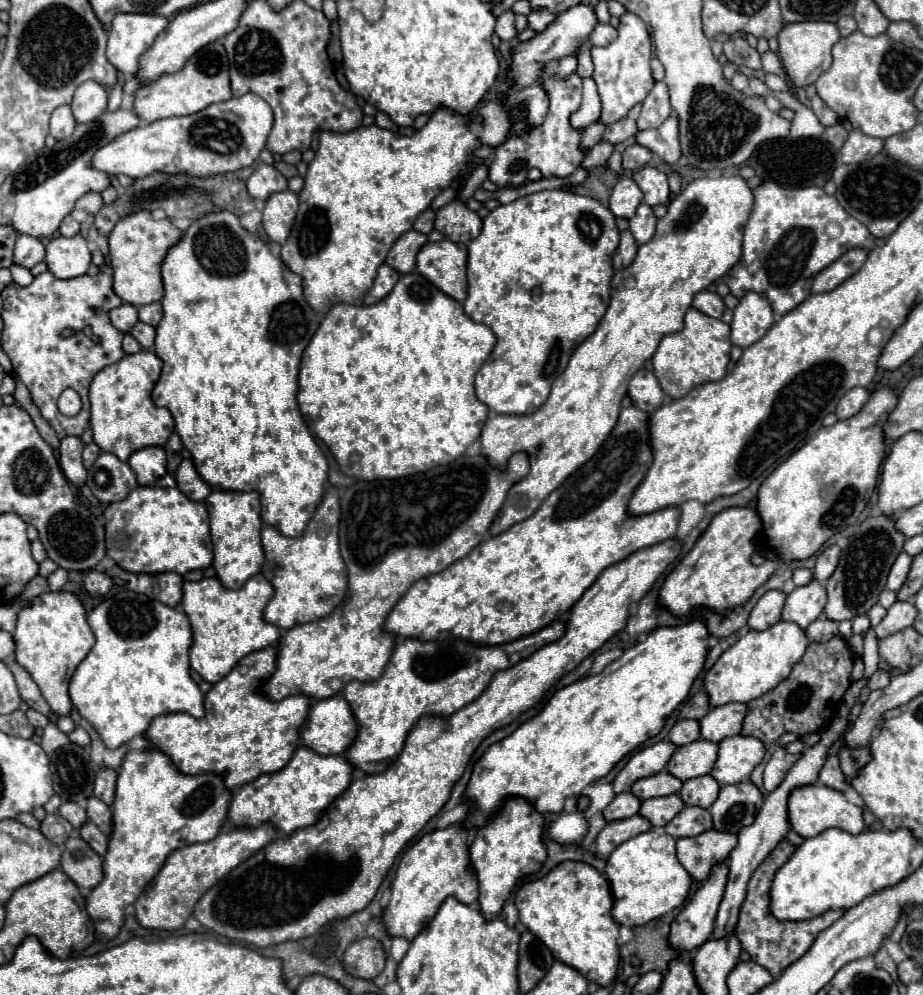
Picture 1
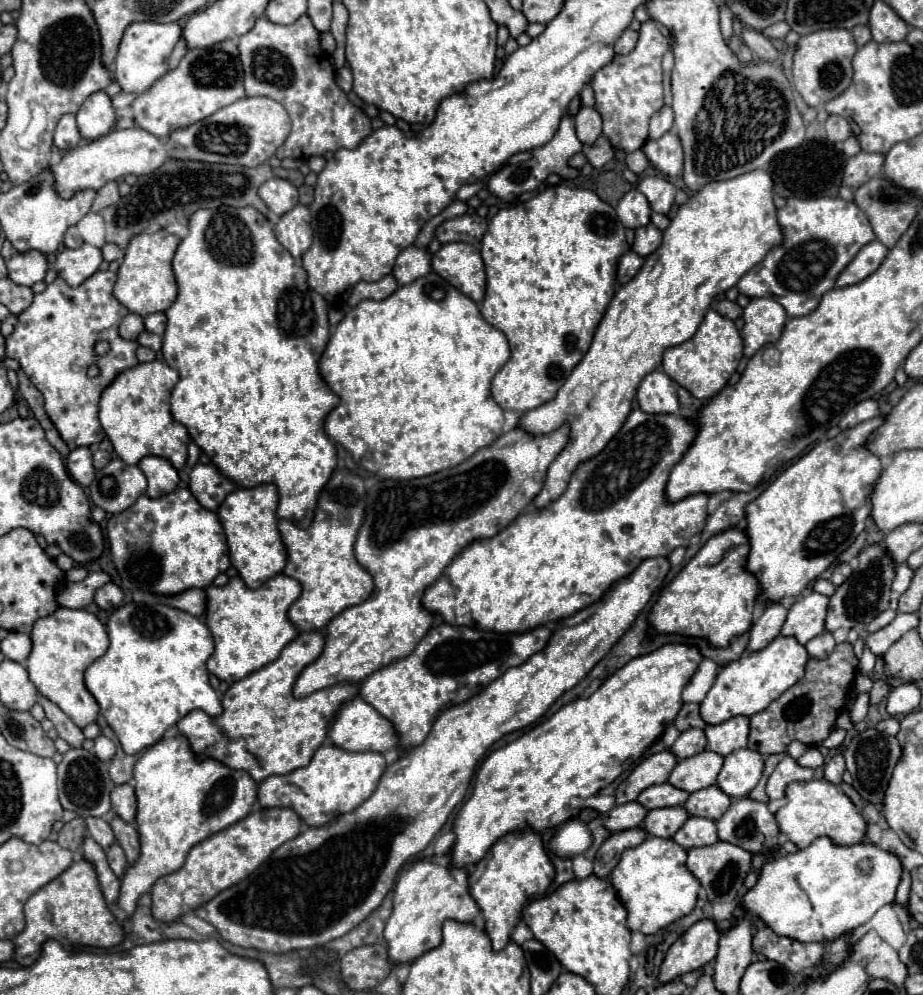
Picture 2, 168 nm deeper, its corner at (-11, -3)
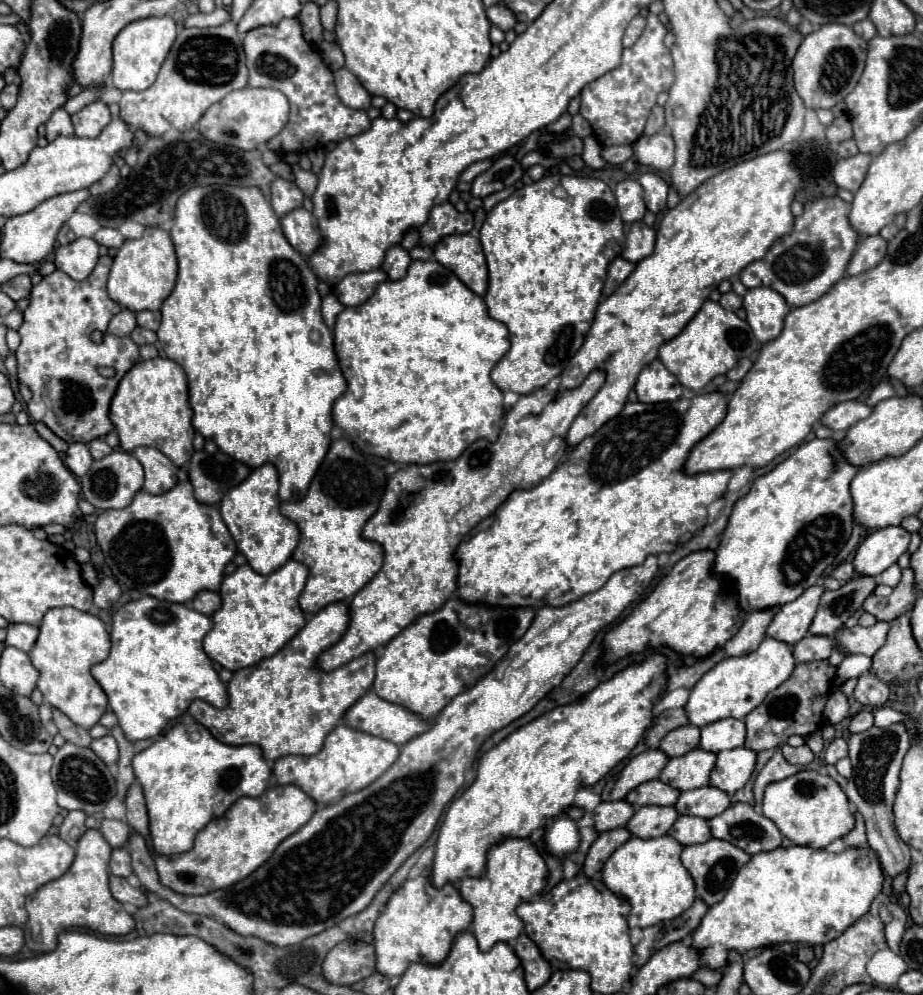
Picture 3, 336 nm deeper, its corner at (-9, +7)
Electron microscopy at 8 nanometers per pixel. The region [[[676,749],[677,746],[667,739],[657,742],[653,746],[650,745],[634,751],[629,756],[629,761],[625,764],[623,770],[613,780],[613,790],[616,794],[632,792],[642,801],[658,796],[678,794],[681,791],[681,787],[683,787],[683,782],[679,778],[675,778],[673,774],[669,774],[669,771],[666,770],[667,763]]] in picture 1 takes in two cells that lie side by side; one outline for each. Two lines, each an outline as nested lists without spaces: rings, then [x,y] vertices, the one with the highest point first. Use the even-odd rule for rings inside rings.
[[[667,739],[634,751],[623,770],[613,780],[613,790],[616,794],[630,792],[636,780],[662,772],[676,749],[677,746]]]
[[[664,769],[658,774],[652,774],[647,778],[636,780],[630,792],[635,794],[639,800],[645,801],[658,796],[678,794],[681,791],[681,787],[683,787],[683,782]]]

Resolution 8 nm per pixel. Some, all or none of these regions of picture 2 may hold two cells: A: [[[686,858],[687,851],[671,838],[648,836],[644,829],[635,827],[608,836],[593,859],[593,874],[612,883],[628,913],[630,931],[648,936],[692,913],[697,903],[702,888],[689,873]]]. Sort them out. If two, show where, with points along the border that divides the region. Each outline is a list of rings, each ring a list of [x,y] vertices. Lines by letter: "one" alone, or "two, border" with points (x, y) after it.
A: two, border (649, 836), (635, 846), (627, 848), (620, 855), (609, 872), (608, 878)

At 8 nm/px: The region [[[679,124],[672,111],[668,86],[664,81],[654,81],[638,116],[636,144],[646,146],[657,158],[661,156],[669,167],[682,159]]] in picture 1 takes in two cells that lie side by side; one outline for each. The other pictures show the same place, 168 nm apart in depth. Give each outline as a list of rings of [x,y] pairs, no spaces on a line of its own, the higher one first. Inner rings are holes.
[[[654,81],[652,90],[642,103],[637,120],[638,131],[661,126],[672,113],[668,86],[664,81]]]
[[[673,112],[661,126],[638,131],[636,144],[646,146],[657,158],[661,156],[667,162],[665,166],[669,167],[682,159],[679,124],[679,118]]]

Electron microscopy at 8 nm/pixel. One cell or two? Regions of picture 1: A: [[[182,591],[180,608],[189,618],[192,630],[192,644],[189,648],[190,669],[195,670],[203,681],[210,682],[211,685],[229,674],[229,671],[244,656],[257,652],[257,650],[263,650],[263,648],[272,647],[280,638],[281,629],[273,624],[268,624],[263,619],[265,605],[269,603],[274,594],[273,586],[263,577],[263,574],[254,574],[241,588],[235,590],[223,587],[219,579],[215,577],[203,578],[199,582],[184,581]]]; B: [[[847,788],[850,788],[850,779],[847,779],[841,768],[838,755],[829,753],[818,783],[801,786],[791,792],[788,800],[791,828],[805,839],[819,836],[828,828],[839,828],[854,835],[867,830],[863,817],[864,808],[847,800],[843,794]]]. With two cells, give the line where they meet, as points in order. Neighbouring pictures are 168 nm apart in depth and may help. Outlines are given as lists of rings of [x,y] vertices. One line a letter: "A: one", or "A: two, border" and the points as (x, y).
A: one
B: two, border (818, 783), (823, 783), (842, 793)

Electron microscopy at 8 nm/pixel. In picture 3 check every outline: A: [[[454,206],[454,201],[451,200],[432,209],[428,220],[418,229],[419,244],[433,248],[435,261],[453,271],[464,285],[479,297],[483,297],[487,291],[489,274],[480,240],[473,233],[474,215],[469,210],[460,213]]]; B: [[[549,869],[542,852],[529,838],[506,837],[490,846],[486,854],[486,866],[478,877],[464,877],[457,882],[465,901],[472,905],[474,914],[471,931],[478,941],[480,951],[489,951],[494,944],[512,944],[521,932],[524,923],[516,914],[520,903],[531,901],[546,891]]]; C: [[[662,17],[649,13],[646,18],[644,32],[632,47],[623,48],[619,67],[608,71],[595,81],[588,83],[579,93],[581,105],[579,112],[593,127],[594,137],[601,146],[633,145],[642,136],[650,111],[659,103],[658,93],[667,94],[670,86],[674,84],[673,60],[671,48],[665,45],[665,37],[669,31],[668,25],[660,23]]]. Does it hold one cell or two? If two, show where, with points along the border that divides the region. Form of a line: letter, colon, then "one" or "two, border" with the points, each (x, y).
A: two, border (472, 233), (447, 234), (440, 238), (433, 245), (433, 248)
B: one
C: one

